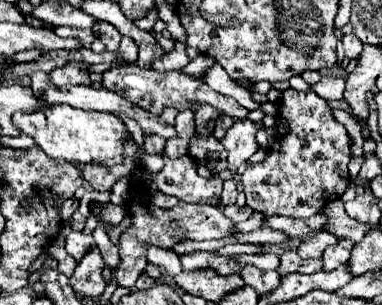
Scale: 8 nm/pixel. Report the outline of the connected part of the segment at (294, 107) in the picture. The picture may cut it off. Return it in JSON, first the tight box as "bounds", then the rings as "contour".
{"bounds":[242,88,350,218],"contour":[[[288,88],[276,106],[278,120],[288,124],[288,132],[274,140],[262,162],[248,166],[242,174],[246,204],[264,216],[308,218],[346,192],[350,184],[350,136],[332,116],[326,100],[312,90],[304,94]]]}

